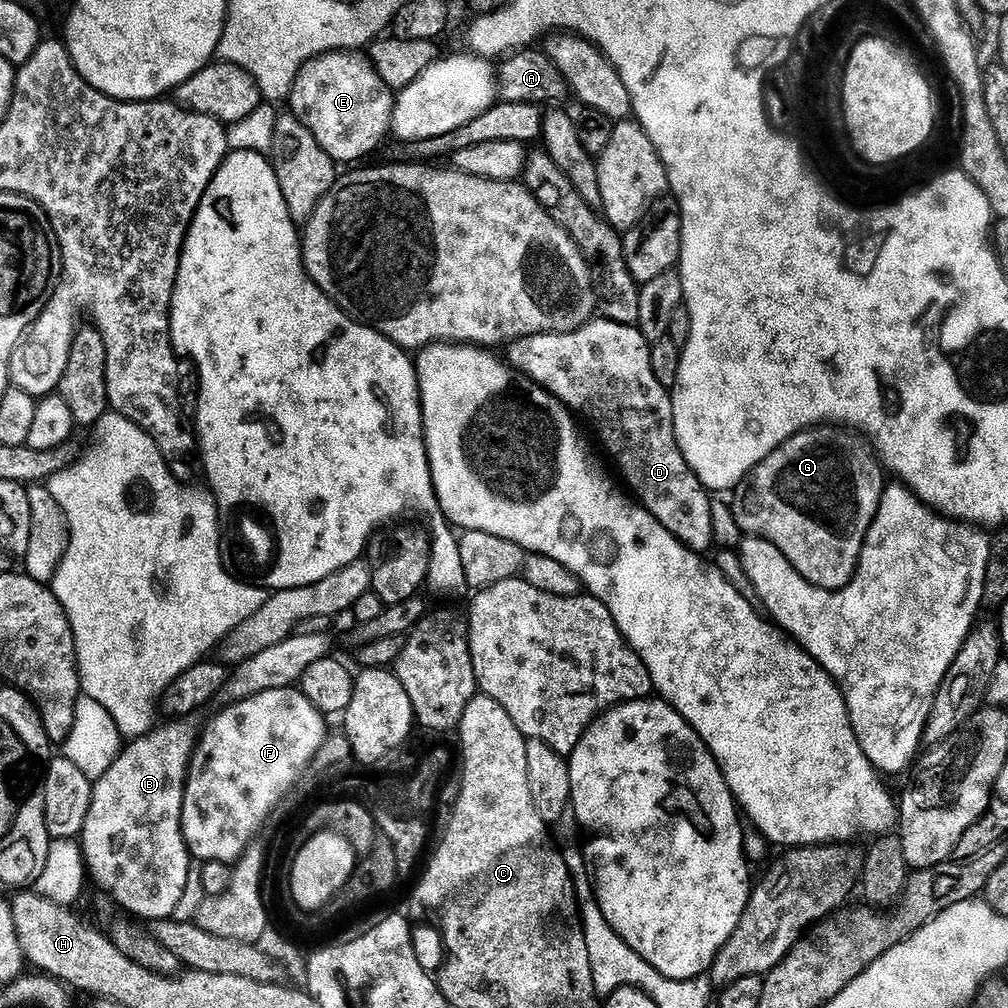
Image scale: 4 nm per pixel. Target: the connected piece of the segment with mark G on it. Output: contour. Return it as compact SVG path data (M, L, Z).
M844 426L808 428L805 432L794 434L786 442L782 442L782 446L778 446L778 450L774 450L757 468L753 468L748 473L748 479L744 481L739 489L739 492L741 491L740 497L734 500L732 504L732 512L736 515L736 521L741 533L747 534L752 538L768 540L774 546L778 546L778 550L794 566L794 570L798 570L798 574L802 574L802 578L810 581L815 588L825 588L831 592L836 592L839 588L845 588L856 576L856 567L864 549L866 534L871 530L872 520L878 514L878 506L882 502L882 494L886 487L884 476L886 477L886 469L880 463L880 457L876 455L875 448L863 435L857 434Z

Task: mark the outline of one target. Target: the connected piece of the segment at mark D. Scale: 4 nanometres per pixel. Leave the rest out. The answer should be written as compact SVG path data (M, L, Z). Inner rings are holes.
M593 318L588 323L583 324L578 330L573 332L551 332L550 334L542 334L541 336L527 336L521 340L513 340L510 347L507 349L507 359L510 361L511 367L517 373L523 374L527 379L533 380L535 384L545 388L551 392L553 396L558 397L566 407L571 408L573 413L585 416L592 423L594 431L600 435L600 440L604 443L604 448L608 451L610 459L616 463L616 468L620 471L619 479L625 480L628 483L627 491L645 508L648 513L654 518L658 518L658 522L662 522L662 526L666 526L666 530L670 530L670 534L674 534L674 538L678 538L692 552L708 554L711 548L714 548L712 539L712 501L707 488L702 481L694 474L694 470L690 470L690 466L686 462L686 458L682 454L682 450L678 446L678 438L674 434L674 410L672 409L672 397L669 389L664 388L661 382L654 374L654 348L646 337L640 332L640 329L635 324L619 324L611 318Z

